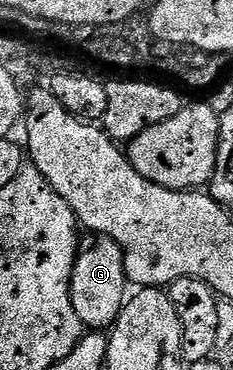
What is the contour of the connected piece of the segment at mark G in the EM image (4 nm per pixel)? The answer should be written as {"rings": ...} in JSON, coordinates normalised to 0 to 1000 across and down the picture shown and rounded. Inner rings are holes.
{"rings":[[[369,632],[348,641],[343,659],[352,673],[318,711],[300,754],[309,838],[326,838],[326,859],[343,859],[356,889],[485,889],[549,808],[541,689],[519,665],[459,638]]]}

